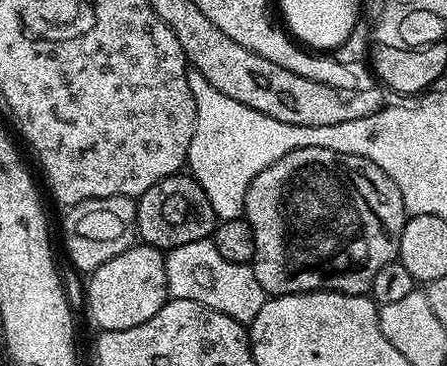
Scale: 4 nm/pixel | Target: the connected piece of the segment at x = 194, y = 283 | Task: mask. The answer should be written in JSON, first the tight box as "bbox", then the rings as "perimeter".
{"bbox":[166,240,267,324],"perimeter":[[[197,240],[182,244],[166,254],[166,279],[168,294],[173,298],[189,299],[207,309],[221,311],[243,324],[250,324],[261,311],[267,294],[258,283],[250,265],[230,263],[221,258],[212,240]]]}

